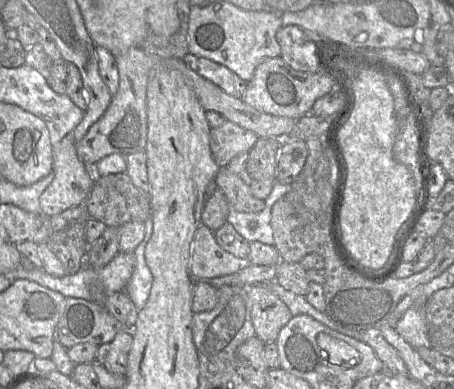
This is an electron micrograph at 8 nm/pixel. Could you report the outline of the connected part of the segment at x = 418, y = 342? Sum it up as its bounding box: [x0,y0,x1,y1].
[395,305,431,349]

